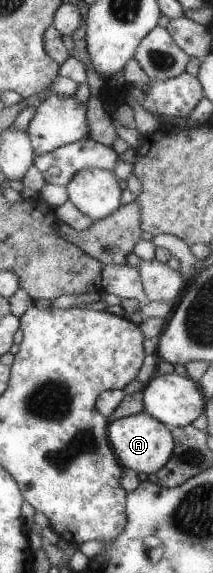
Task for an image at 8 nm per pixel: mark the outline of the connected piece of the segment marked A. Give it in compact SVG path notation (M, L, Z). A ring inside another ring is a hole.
M144 411L110 419L108 424L109 444L113 445L114 452L117 453L118 460L122 466L133 470L135 473L143 472L150 474L160 470L168 458L172 456L172 436L168 426L157 421L154 417L144 414Z

